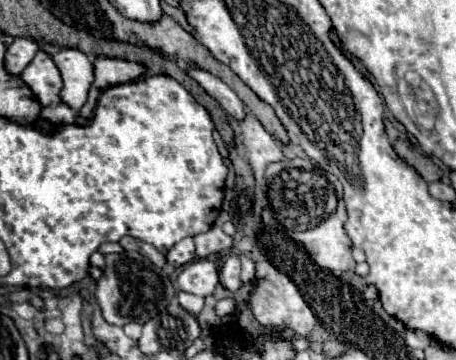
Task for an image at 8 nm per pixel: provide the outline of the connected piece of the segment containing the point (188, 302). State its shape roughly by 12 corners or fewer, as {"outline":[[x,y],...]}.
{"outline":[[179,293],[179,305],[191,315],[203,309],[203,297]]}

